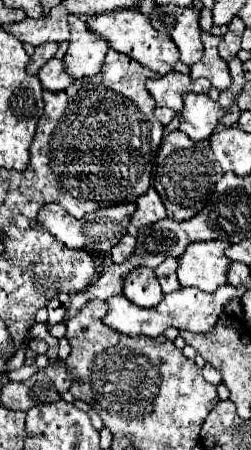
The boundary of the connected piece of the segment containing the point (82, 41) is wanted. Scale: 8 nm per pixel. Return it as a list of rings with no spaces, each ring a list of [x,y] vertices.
[[[71,16],[67,20],[71,28],[69,50],[63,58],[67,72],[73,78],[97,76],[101,72],[109,44],[99,34],[93,34],[93,30],[89,30],[79,16]]]

